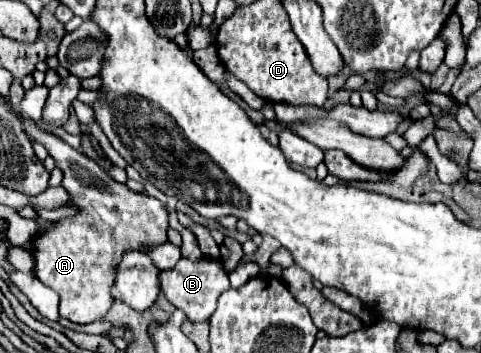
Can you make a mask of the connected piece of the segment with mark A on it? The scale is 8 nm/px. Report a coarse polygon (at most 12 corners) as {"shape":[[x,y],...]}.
{"shape":[[23,117],[75,217],[33,237],[59,317],[103,319],[123,253],[165,243],[165,205]]}

